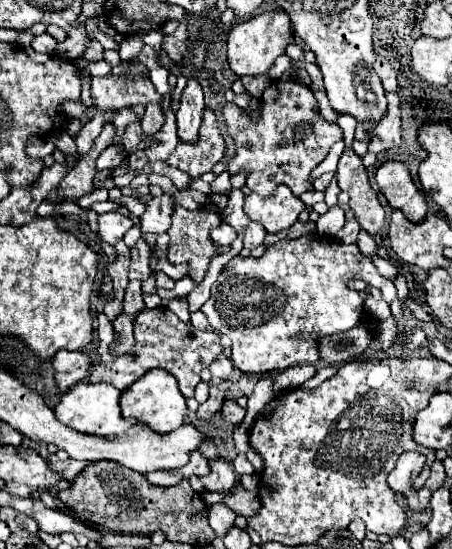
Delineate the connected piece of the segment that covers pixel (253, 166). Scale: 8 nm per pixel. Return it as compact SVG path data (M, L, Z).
M274 81L262 95L258 119L250 119L236 103L222 107L228 135L236 143L236 155L228 161L228 173L246 173L246 185L258 195L270 195L280 183L286 183L294 195L314 191L310 173L324 161L330 147L342 139L342 129L326 121L318 111L318 101L304 83Z

